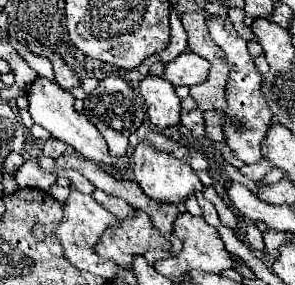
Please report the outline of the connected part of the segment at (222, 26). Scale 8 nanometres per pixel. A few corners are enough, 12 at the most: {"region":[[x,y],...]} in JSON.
{"region":[[208,17],[230,67],[224,143],[256,163],[272,127],[254,61],[230,19]]}

